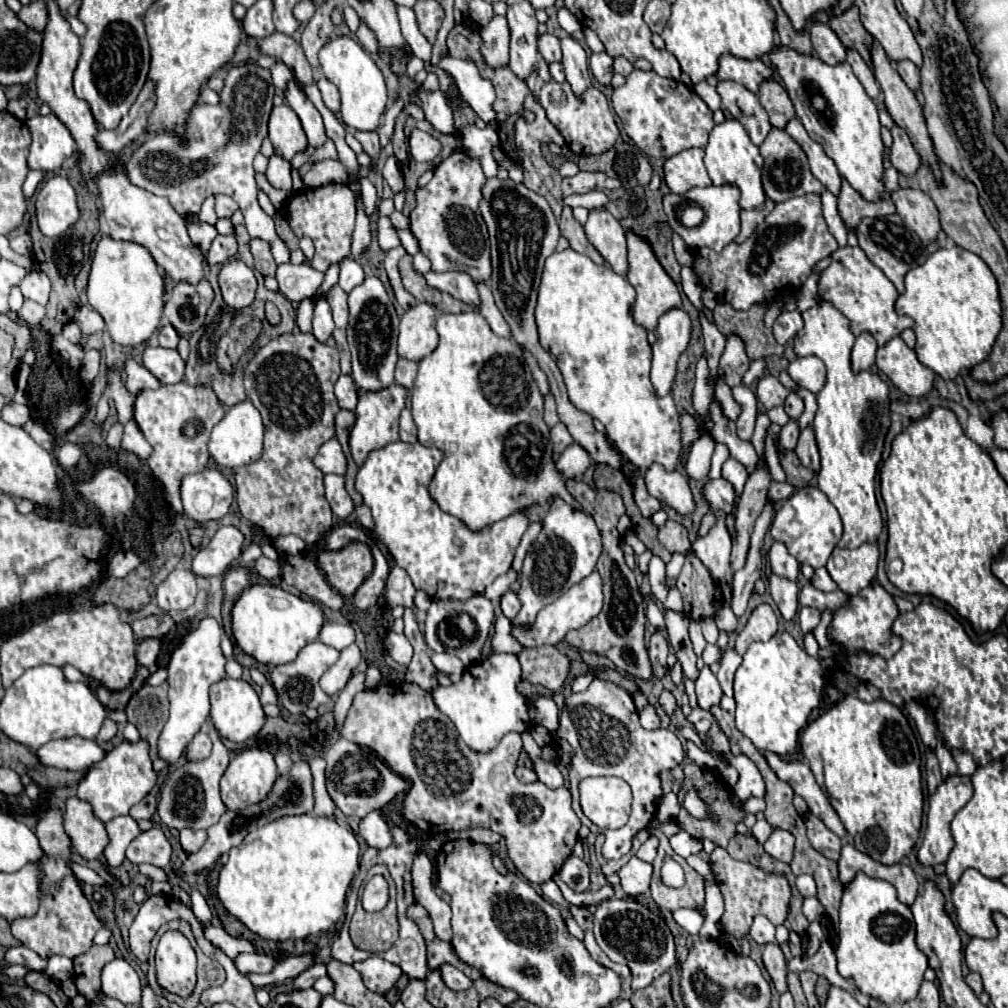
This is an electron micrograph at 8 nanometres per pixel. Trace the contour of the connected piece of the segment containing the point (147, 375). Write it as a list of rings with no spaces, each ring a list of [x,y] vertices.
[[[129,360],[127,362],[127,390],[137,396],[141,390],[145,388],[159,388],[161,382],[141,364],[137,364],[135,360]]]

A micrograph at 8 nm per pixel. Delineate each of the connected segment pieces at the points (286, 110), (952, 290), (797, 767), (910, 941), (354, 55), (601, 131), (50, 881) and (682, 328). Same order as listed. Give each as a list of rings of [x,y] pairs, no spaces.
[[[287,104],[273,108],[269,116],[269,140],[273,142],[275,154],[287,162],[307,148],[307,138],[301,122]]]
[[[959,246],[939,248],[925,264],[905,274],[905,292],[895,302],[897,314],[915,320],[917,358],[945,380],[953,380],[963,368],[973,368],[989,356],[1001,330],[1001,302],[997,280],[985,262]]]
[[[765,752],[765,758],[769,762],[769,766],[775,770],[775,774],[785,780],[787,784],[791,784],[791,788],[795,790],[795,794],[799,794],[809,810],[821,818],[821,822],[833,830],[839,838],[847,836],[847,830],[843,828],[841,820],[837,818],[837,812],[833,810],[833,806],[829,804],[829,798],[825,796],[825,792],[819,788],[819,784],[815,782],[811,770],[807,764],[803,762],[783,762],[777,754],[773,752]]]
[[[857,874],[855,880],[847,884],[843,890],[835,956],[837,956],[837,970],[843,978],[851,980],[861,994],[869,998],[877,998],[887,1006],[913,1000],[917,996],[919,984],[923,982],[923,974],[927,970],[927,958],[915,944],[915,922],[909,906],[897,900],[897,892],[889,882],[869,878],[865,874]]]
[[[343,34],[327,40],[327,44],[319,50],[319,62],[327,80],[331,80],[341,92],[341,120],[351,130],[377,130],[379,116],[387,104],[387,88],[385,78],[377,64],[371,60],[371,54],[355,42],[351,36]]]
[[[551,80],[541,88],[539,102],[545,108],[547,118],[559,128],[567,146],[579,156],[583,156],[583,154],[603,154],[621,140],[621,132],[615,124],[615,118],[613,118],[611,110],[609,110],[607,98],[597,88],[589,88],[583,98],[577,98],[567,82],[559,84],[559,82]]]
[[[55,808],[47,810],[45,816],[39,818],[35,834],[37,834],[41,848],[47,852],[47,856],[41,858],[41,868],[45,872],[45,878],[43,878],[43,884],[41,884],[41,908],[33,918],[13,920],[11,932],[23,946],[37,952],[41,958],[49,958],[53,954],[77,958],[91,948],[93,936],[101,928],[101,922],[95,916],[91,902],[83,894],[75,874],[67,866],[67,860],[69,860],[73,848],[71,848],[69,836],[63,830],[61,812],[55,810]]]
[[[673,308],[667,314],[663,314],[659,318],[657,324],[657,342],[653,344],[653,366],[651,366],[651,384],[655,388],[657,396],[667,396],[671,392],[671,386],[675,382],[675,374],[677,374],[677,360],[681,356],[681,352],[687,348],[689,338],[691,338],[691,320],[689,316],[681,310],[681,308]]]

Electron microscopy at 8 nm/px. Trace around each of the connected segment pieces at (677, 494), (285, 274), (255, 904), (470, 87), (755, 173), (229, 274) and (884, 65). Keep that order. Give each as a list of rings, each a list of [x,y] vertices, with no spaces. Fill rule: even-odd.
[[[653,464],[643,476],[651,496],[663,498],[665,504],[669,504],[681,514],[689,514],[693,510],[693,496],[691,496],[685,474],[677,470],[669,472],[661,464]]]
[[[290,262],[281,264],[277,268],[275,278],[277,278],[279,292],[291,302],[301,302],[305,298],[311,298],[323,282],[321,272],[313,270],[307,264],[294,265]]]
[[[313,814],[285,816],[265,826],[255,828],[245,836],[241,846],[229,852],[229,860],[221,868],[217,896],[225,910],[241,920],[251,932],[267,940],[307,938],[317,932],[325,932],[337,924],[345,912],[345,894],[359,870],[359,844],[351,830],[341,826],[333,818],[321,818]]]
[[[449,56],[441,58],[437,64],[455,76],[463,100],[473,108],[473,112],[485,124],[495,122],[495,116],[497,116],[497,112],[493,110],[495,88],[491,80],[481,76],[477,64],[473,60],[459,60],[459,58],[449,58]]]
[[[723,120],[721,124],[717,124],[711,134],[709,134],[709,142],[705,148],[705,168],[709,172],[709,178],[713,180],[713,184],[725,184],[725,182],[733,182],[739,186],[741,190],[741,208],[751,210],[751,208],[763,208],[765,202],[765,192],[761,186],[761,168],[763,168],[763,158],[759,154],[759,148],[751,142],[747,130],[743,128],[741,122],[737,120]]]
[[[231,258],[219,274],[219,286],[225,304],[229,304],[229,308],[233,310],[241,310],[253,302],[257,280],[253,270],[247,268],[245,262]]]
[[[873,40],[873,48],[871,48],[871,62],[873,62],[875,78],[877,78],[879,86],[881,86],[883,96],[885,96],[885,108],[887,108],[887,112],[891,114],[891,118],[895,120],[895,124],[899,124],[899,126],[909,134],[909,138],[911,138],[913,146],[917,148],[917,152],[919,152],[921,160],[923,160],[923,162],[927,162],[927,164],[931,164],[931,168],[935,170],[935,176],[937,176],[937,180],[939,180],[939,176],[941,176],[941,174],[939,174],[939,168],[937,168],[937,156],[935,156],[935,150],[933,150],[933,144],[931,144],[929,132],[927,132],[927,126],[925,126],[923,110],[921,110],[921,106],[919,106],[919,102],[917,102],[915,94],[913,94],[913,92],[909,90],[909,86],[901,80],[901,76],[897,74],[895,66],[891,64],[891,60],[887,58],[885,50],[879,46],[879,42],[877,42],[877,40]]]

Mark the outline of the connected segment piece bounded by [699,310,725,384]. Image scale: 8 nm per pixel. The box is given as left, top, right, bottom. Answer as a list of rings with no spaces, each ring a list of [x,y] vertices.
[[[699,310],[699,320],[701,320],[701,328],[703,328],[705,354],[707,354],[707,362],[709,362],[709,382],[715,384],[719,380],[719,358],[721,358],[723,348],[725,348],[725,336],[705,316],[703,310]]]

